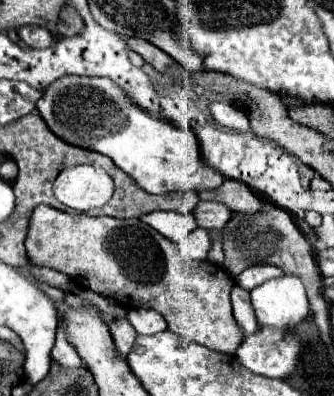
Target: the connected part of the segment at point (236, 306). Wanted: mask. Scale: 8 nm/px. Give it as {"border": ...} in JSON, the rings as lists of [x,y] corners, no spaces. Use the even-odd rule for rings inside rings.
{"border":[[[234,285],[232,289],[232,309],[234,309],[234,319],[238,323],[238,327],[242,327],[242,337],[246,335],[254,335],[258,331],[258,323],[256,323],[256,315],[252,311],[252,303],[248,299],[248,291]]]}

